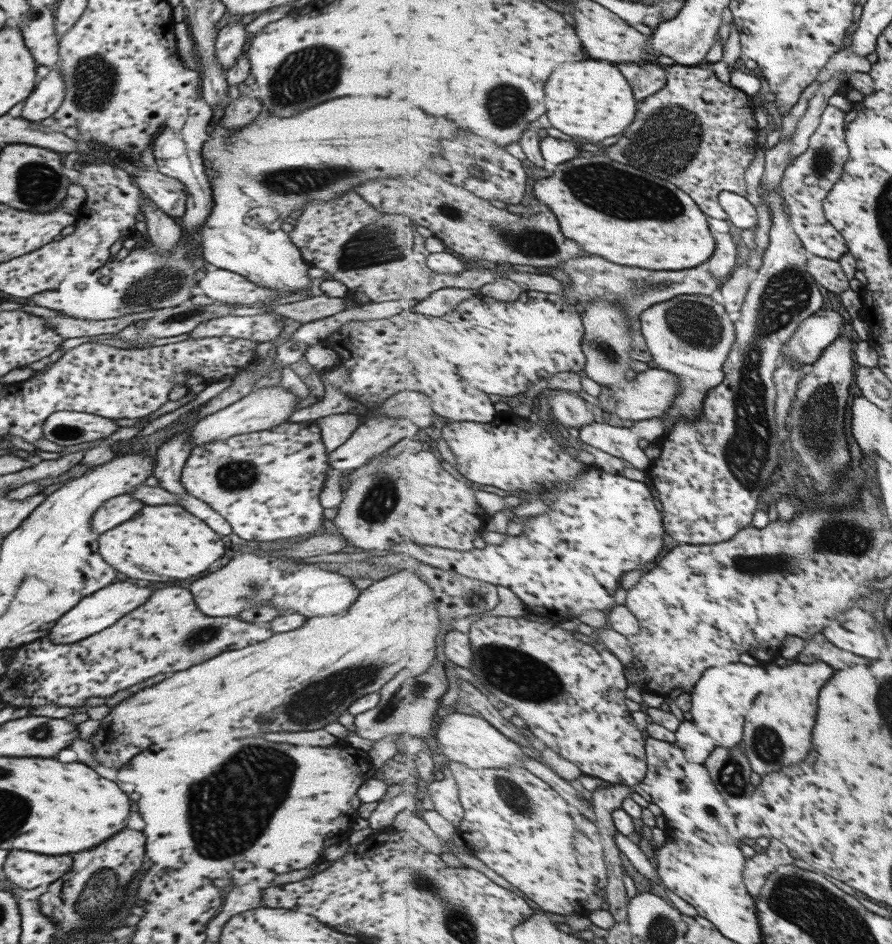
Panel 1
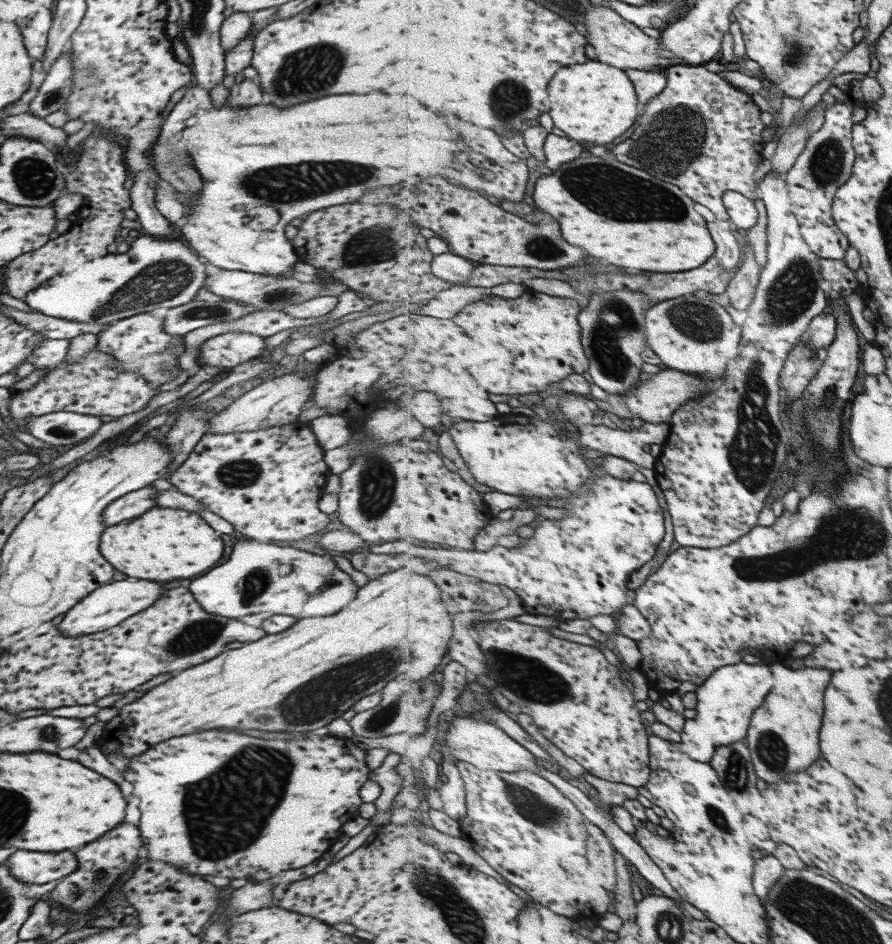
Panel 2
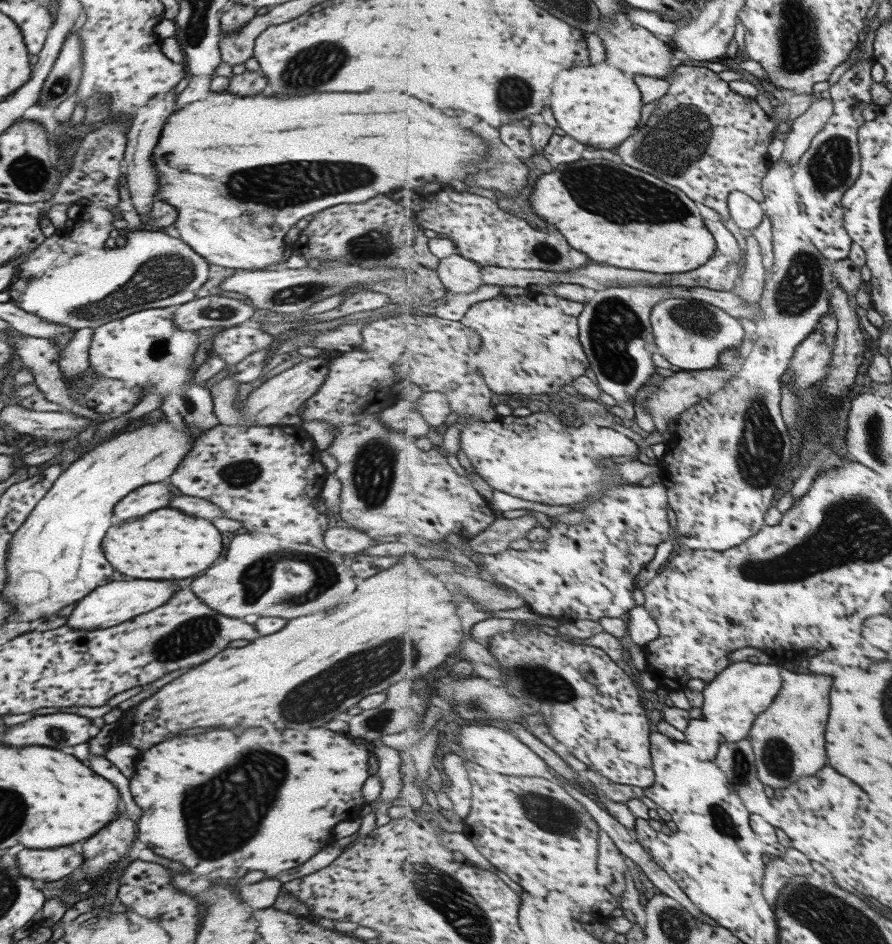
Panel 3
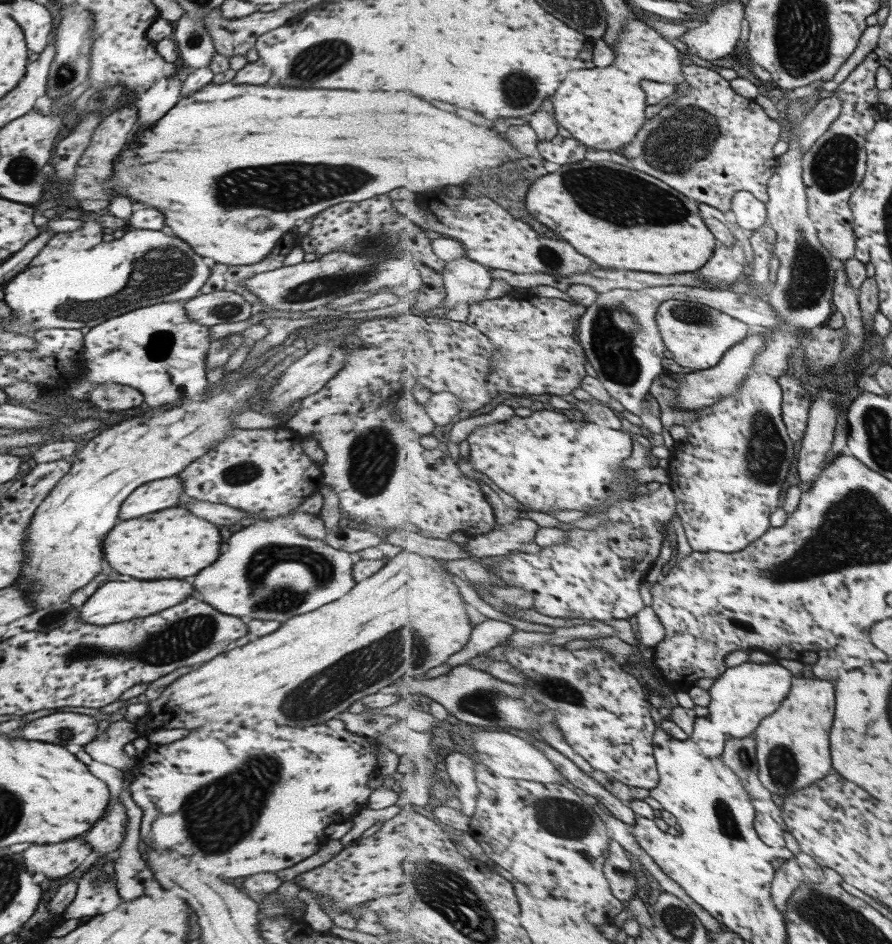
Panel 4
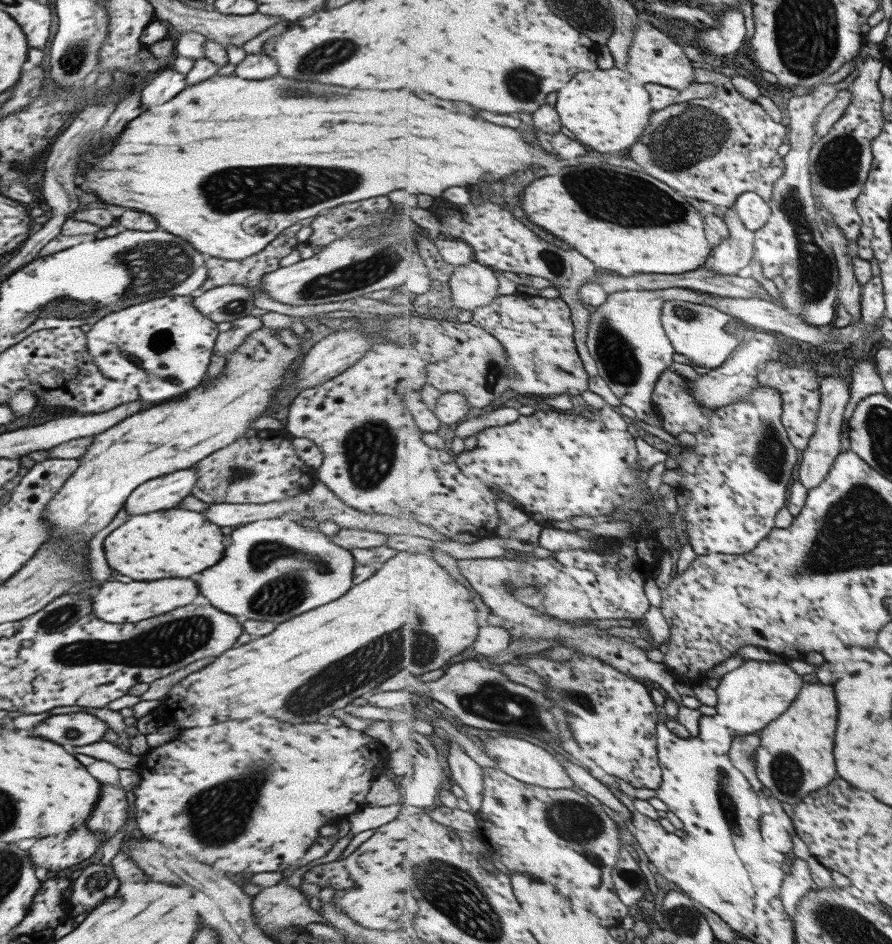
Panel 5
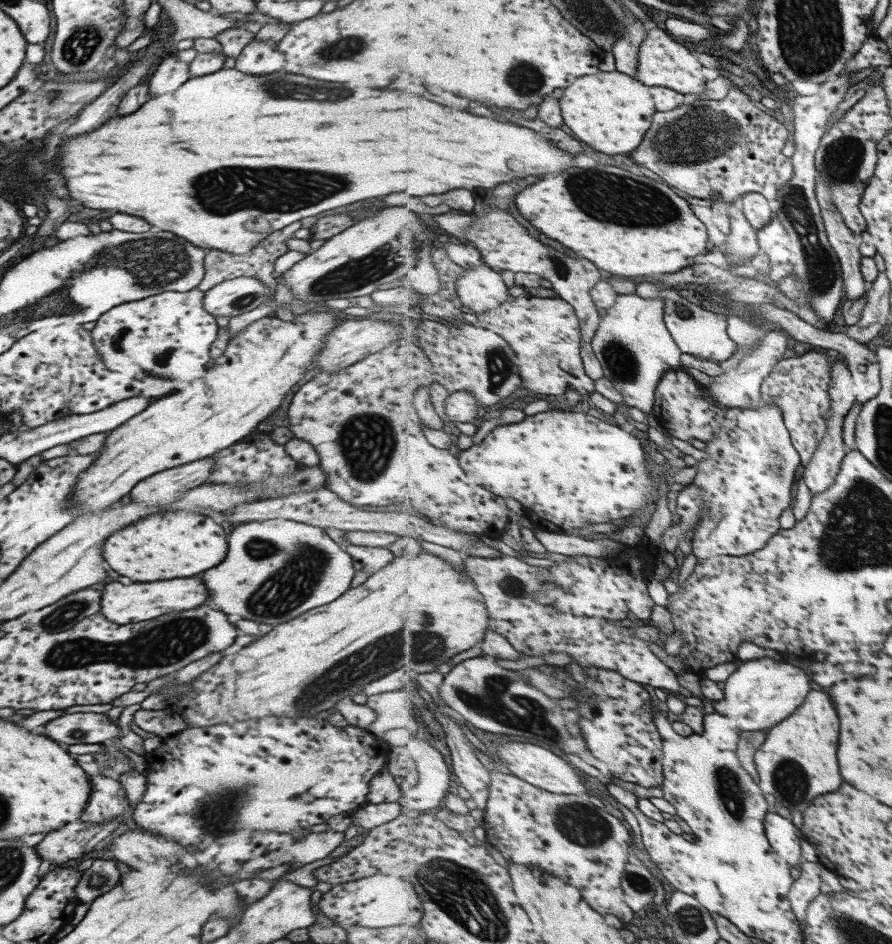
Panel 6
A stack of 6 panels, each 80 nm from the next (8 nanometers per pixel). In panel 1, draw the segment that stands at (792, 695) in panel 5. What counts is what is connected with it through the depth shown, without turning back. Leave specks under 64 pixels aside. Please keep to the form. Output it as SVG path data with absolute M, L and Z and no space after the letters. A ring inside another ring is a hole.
M736 662L708 668L691 692L693 706L690 712L695 724L707 730L707 734L717 740L718 747L733 748L741 744L746 731L747 709L755 702L757 694L764 691L763 680L767 680L768 689L770 680L767 669L758 665L749 666Z

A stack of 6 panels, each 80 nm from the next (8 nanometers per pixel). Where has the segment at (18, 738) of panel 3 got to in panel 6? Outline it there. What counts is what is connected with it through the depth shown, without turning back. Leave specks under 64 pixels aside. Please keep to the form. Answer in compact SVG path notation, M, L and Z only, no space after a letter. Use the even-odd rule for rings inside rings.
M91 712L64 713L50 720L45 728L47 738L55 742L63 740L63 744L79 744L87 748L109 743L120 731L116 722L103 713Z

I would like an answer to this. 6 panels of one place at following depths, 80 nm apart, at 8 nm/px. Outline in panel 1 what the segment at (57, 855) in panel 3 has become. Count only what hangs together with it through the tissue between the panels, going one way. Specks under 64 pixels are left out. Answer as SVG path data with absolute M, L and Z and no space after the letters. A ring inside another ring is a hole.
M23 850L9 851L2 864L7 886L31 890L40 884L50 884L71 868L69 856L39 856Z

